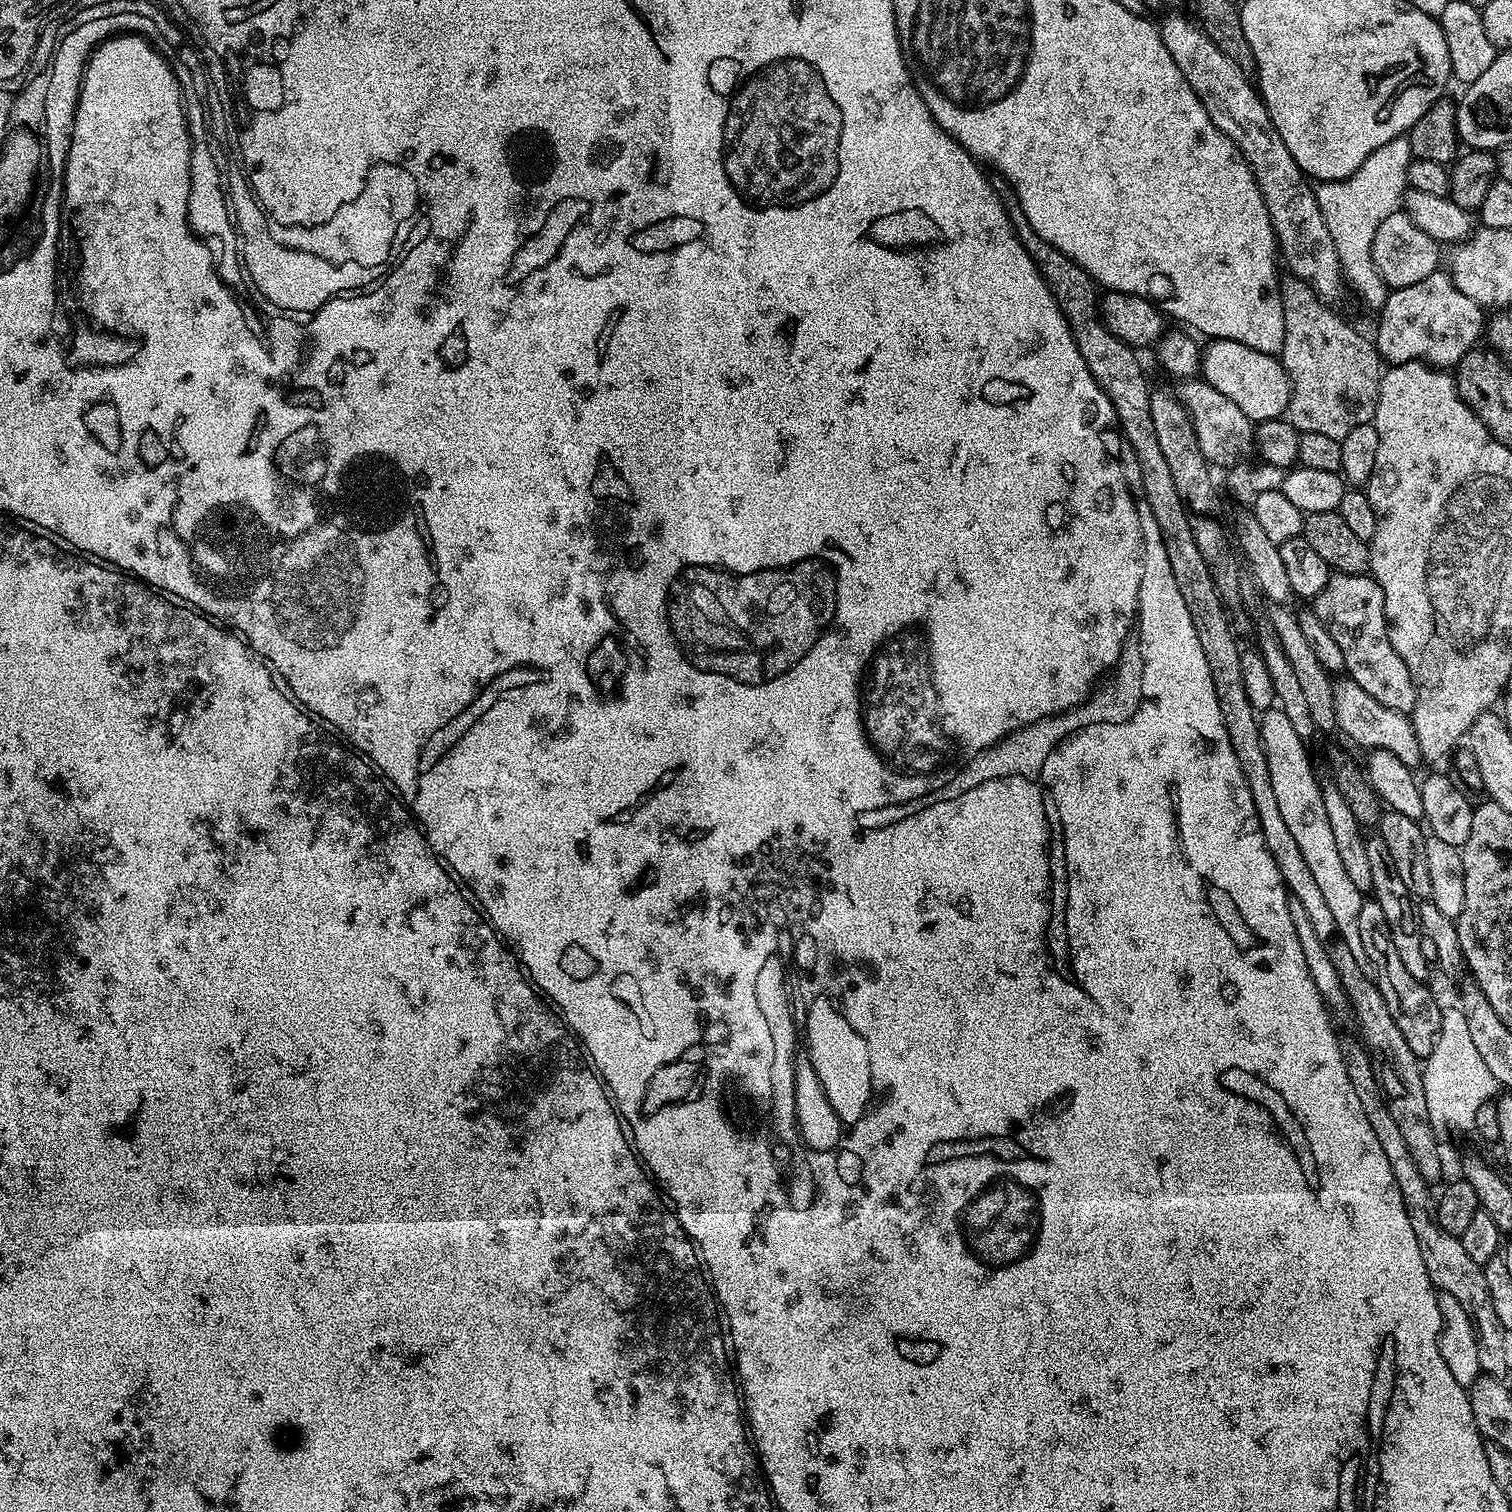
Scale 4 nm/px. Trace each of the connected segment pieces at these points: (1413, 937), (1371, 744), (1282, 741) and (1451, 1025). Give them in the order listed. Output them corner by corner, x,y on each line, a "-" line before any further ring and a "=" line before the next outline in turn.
1372,834
1367,837
1366,855
1370,861
1370,871
1374,878
1371,895
1378,902
1378,906
1382,906
1382,914
1386,914
1386,926
1390,926
1390,934
1394,938
1398,958
1402,958
1406,970
1413,978
1427,981
1433,965
1426,958
1426,954
1422,954
1420,917
1414,897
1402,883
1402,877
1398,874
1398,869
1394,867
1394,857
1390,855
1390,850
1386,847
1386,842
1382,842
1380,835
=
1347,676
1340,679
1334,686
1336,689
1335,720
1337,729
1341,733
1344,732
1347,738
1356,745
1364,748
1363,750
1388,750
1390,753
1396,754
1407,766
1411,768
1420,766
1421,751
1418,750
1417,735
1414,734
1411,719
1405,713
1392,711
1389,707
1375,701
1370,694
1367,694
1366,690
1362,690
=
1279,706
1269,708
1259,717
1259,721
1260,737
1264,743
1264,753
1270,770
1270,786
1274,786
1282,818
1302,849
1322,895
1326,897
1327,906
1338,921
1338,930
1342,930
1342,938
1346,938
1358,966
1371,973
1372,963
1370,958
1366,958
1366,950
1362,950
1362,937
1358,935
1358,914
1362,914
1362,902
1366,896
1357,890
1354,882
1350,882
1350,877
1342,866
1336,832
1330,830
1330,821
1326,819
1326,805
1322,803
1321,781
1316,780
1312,760
1308,757
1309,745
1302,738
1298,738
1293,723
1290,718
1286,718
1284,709
=
1445,1007
1440,1016
1440,1036
1434,1050
1423,1065
1423,1090
1431,1126
1437,1139
1446,1140
1452,1132
1471,1131
1476,1124
1479,1107
1489,1103
1499,1091
1499,1084
1487,1069
1471,1041
1463,1009

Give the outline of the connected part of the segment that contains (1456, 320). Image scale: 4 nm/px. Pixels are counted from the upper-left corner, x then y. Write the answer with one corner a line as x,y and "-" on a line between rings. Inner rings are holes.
1438,270
1434,274
1430,274
1426,278
1422,278
1422,282
1414,282
1414,286
1402,286
1401,288
1393,288
1389,291
1383,308
1379,309
1380,325
1376,328
1376,336
1374,335
1374,343
1377,352
1380,353
1381,361
1387,362
1389,365
1405,364
1411,360
1423,360
1426,364
1431,364
1434,368
1441,370
1451,369
1457,362
1465,356
1471,348
1477,347
1479,338
1486,328
1486,312
1479,304
1474,302
1474,298
1466,298
1466,294
1462,294
1462,290
1458,290
1458,286
1452,284
1452,277
1447,271

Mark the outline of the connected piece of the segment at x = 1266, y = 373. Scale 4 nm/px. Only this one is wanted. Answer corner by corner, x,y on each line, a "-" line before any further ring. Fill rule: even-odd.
1212,340
1209,345
1209,348
1205,347
1202,352
1202,379
1206,383
1230,398
1230,401
1253,422
1278,419
1287,413
1292,397
1292,383
1289,382
1286,370
1276,356
1259,352
1233,340

